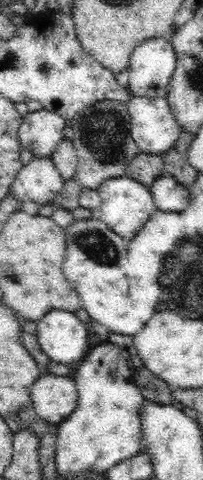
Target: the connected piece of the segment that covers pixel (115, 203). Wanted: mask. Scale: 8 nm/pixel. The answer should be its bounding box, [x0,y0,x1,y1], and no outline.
[94,176,158,241]

